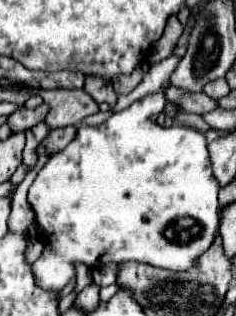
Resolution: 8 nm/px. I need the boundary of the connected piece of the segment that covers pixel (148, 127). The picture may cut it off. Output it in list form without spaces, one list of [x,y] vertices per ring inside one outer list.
[[[168,82],[162,84],[162,88],[154,94],[148,94],[140,100],[130,104],[128,108],[124,108],[122,112],[112,114],[104,124],[100,126],[86,126],[80,124],[78,126],[78,134],[76,138],[58,154],[50,156],[48,162],[44,164],[44,168],[38,172],[36,180],[32,182],[28,191],[28,202],[36,214],[36,222],[38,226],[46,232],[50,244],[46,244],[46,250],[42,252],[42,256],[38,258],[38,262],[32,264],[32,272],[36,276],[38,286],[42,286],[44,290],[62,290],[70,280],[74,280],[74,262],[82,262],[90,268],[96,268],[100,264],[106,262],[142,262],[142,264],[150,264],[156,268],[164,268],[164,270],[174,270],[174,272],[188,272],[192,268],[198,266],[198,258],[212,246],[216,234],[218,234],[218,182],[212,176],[212,168],[210,168],[210,160],[208,160],[208,150],[206,150],[206,136],[194,128],[186,128],[186,126],[158,126],[156,122],[150,120],[151,115],[156,115],[164,109],[166,103],[165,92],[168,90]]]

